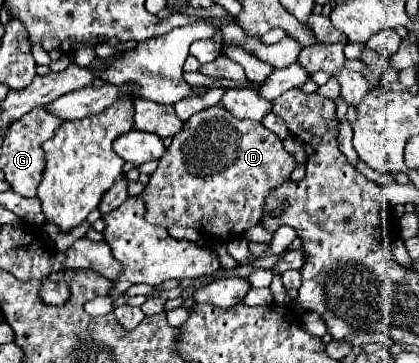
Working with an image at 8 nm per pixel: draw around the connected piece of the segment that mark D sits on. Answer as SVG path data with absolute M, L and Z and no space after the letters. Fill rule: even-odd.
M215 105L191 115L185 121L179 135L173 137L167 153L159 159L157 171L151 175L147 187L141 191L139 197L145 201L147 223L165 229L173 225L191 227L199 233L215 237L221 243L229 243L261 221L263 203L271 193L271 187L287 183L295 167L295 159L283 149L283 143L275 133L267 131L257 121L235 119L229 111L223 111L223 107Z

